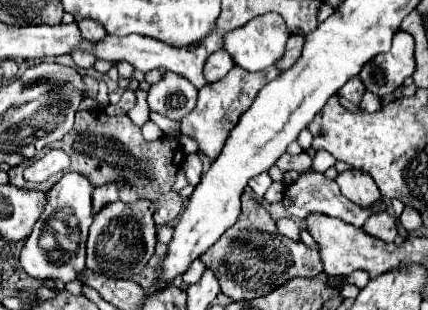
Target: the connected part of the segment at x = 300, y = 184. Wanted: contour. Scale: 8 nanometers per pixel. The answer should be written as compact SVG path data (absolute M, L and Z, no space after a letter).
M303 173L303 175L299 175L299 179L285 189L285 195L283 195L281 203L291 217L305 219L309 213L323 213L327 217L339 217L341 221L345 221L349 225L355 225L355 227L361 227L367 221L369 215L385 211L385 207L381 207L381 205L375 205L371 209L361 209L359 205L351 203L347 197L341 195L339 185L331 179L327 179L323 173Z

